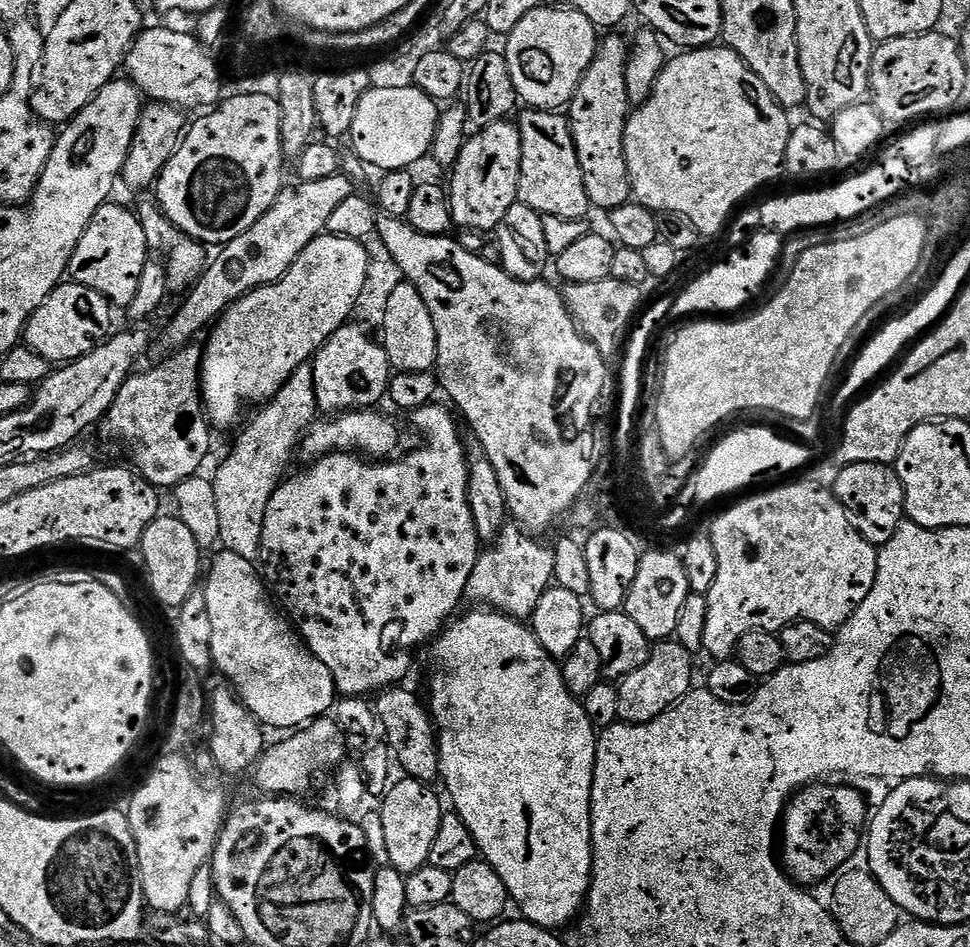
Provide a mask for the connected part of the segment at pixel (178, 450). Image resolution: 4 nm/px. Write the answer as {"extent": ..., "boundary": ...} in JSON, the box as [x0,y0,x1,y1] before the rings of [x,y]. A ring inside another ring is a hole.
{"extent":[102,342,214,490],"boundary":[[[193,342],[187,348],[163,357],[164,364],[156,364],[145,372],[133,371],[132,375],[118,390],[110,410],[102,421],[102,429],[112,440],[117,440],[136,459],[135,471],[149,480],[158,490],[175,490],[182,481],[199,476],[199,466],[209,453],[214,428],[204,411],[202,395],[202,365],[204,354],[199,343]]]}

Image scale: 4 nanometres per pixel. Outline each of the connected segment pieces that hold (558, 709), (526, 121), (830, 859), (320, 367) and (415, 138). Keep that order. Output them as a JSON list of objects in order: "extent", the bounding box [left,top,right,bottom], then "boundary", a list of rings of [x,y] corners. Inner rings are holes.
[{"extent":[430,610,598,930],"boundary":[[[495,610],[476,611],[480,612],[472,612],[461,620],[453,619],[431,645],[436,673],[432,676],[430,715],[438,733],[442,781],[448,787],[451,807],[460,815],[462,822],[466,822],[470,834],[474,834],[479,855],[496,871],[498,878],[506,882],[509,897],[521,904],[519,915],[540,928],[560,930],[563,924],[571,925],[581,915],[588,898],[588,887],[592,884],[592,783],[598,729],[590,722],[583,703],[570,694],[564,681],[563,667],[549,656],[527,623]]]},{"extent":[517,108,590,220],"boundary":[[[528,108],[522,112],[518,119],[522,138],[522,174],[518,182],[517,201],[541,216],[584,220],[590,212],[590,205],[569,117],[559,111],[542,108]]]},{"extent":[780,782,868,886],"boundary":[[[817,782],[800,789],[785,808],[780,827],[780,858],[792,879],[802,886],[816,886],[831,879],[851,860],[859,844],[864,840],[868,824],[866,804],[862,800],[840,800],[840,792],[831,788],[831,783]]]},{"extent":[311,322,394,414],"boundary":[[[355,322],[342,325],[320,347],[311,365],[316,372],[316,407],[324,414],[375,409],[379,405],[376,403],[387,397],[388,384],[394,375],[383,343],[372,340],[371,334]]]},{"extent":[348,87,440,172],"boundary":[[[371,87],[359,100],[358,111],[354,116],[348,138],[352,140],[353,153],[367,167],[376,167],[380,172],[405,171],[410,164],[429,155],[433,139],[436,137],[440,108],[437,101],[432,100],[418,87],[406,88],[374,88]]]}]

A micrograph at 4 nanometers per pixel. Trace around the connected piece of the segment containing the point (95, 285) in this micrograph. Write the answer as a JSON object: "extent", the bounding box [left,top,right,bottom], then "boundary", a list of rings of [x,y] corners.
{"extent":[67,202,150,309],"boundary":[[[109,202],[90,218],[90,226],[86,226],[86,234],[82,234],[70,258],[67,275],[71,283],[90,286],[90,290],[98,290],[98,294],[105,296],[117,309],[127,309],[138,293],[143,267],[150,259],[148,248],[150,242],[139,215],[133,209],[131,212],[120,204]]]}

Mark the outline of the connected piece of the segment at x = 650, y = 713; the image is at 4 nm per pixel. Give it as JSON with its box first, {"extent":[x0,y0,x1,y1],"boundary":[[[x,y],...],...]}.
{"extent":[618,642,694,724],"boundary":[[[675,642],[657,643],[653,647],[652,653],[646,658],[646,662],[642,666],[638,666],[638,670],[634,670],[634,674],[630,674],[625,680],[619,681],[618,714],[620,720],[626,724],[645,724],[654,718],[658,718],[664,712],[670,711],[678,701],[683,700],[689,692],[693,691],[692,660],[694,660],[693,653],[687,652],[681,644]]]}

